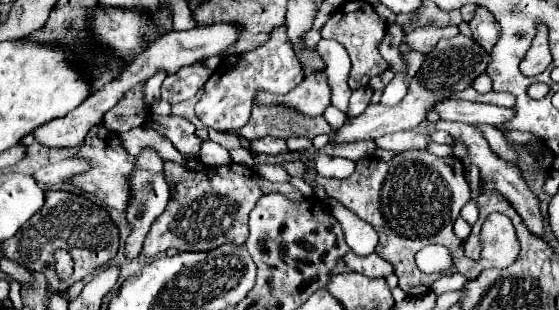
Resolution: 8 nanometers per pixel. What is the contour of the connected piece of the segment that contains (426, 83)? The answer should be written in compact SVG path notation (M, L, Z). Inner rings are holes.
M466 35L442 39L436 45L436 49L424 57L422 67L418 69L418 73L408 83L408 95L396 107L382 107L378 103L368 105L362 115L348 119L330 137L330 143L342 145L342 143L354 143L354 141L362 141L362 139L378 139L386 133L414 129L418 123L422 123L426 119L426 115L434 103L448 99L456 91L462 91L468 85L472 85L472 81L486 69L488 63L490 63L490 55L474 39L470 39Z

